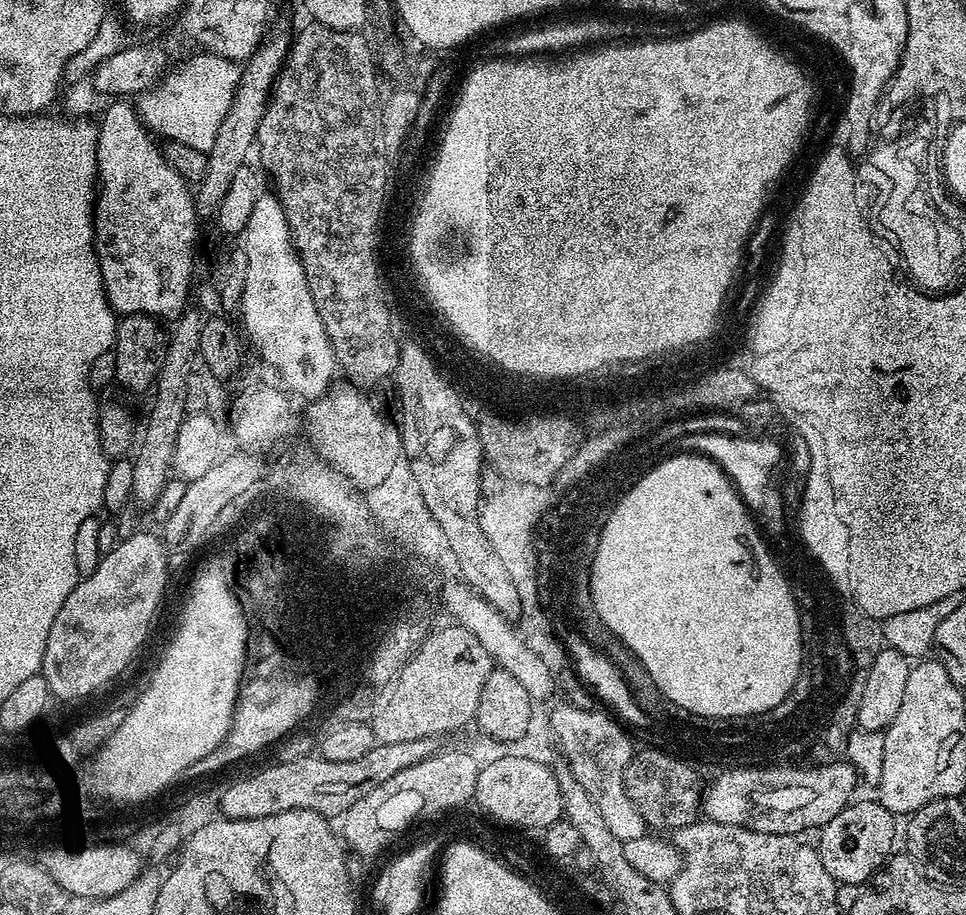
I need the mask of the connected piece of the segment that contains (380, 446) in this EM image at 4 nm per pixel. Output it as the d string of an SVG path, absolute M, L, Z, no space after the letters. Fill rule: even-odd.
M351 382L344 383L333 383L323 396L307 405L304 428L323 463L337 472L348 472L356 484L376 484L376 480L384 480L384 472L396 460L396 432L376 414L377 408L372 409L367 391Z

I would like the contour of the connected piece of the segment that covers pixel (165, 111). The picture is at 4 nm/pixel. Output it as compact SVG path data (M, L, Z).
M200 50L195 54L143 93L138 100L138 111L149 133L164 136L165 141L186 142L186 146L208 153L218 138L218 126L222 126L226 110L230 110L234 90L240 82L241 65L212 52Z

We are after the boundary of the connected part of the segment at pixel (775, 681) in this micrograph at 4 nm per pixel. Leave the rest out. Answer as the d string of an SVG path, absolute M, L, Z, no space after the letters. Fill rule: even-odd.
M661 459L659 463L652 465L643 473L641 480L636 485L636 491L631 491L627 495L627 500L623 500L623 504L620 504L619 511L612 518L611 524L608 524L608 531L604 533L604 541L600 546L599 560L596 562L595 592L596 602L600 608L600 621L616 632L620 632L620 635L624 636L624 639L628 640L628 643L632 644L633 648L636 648L640 656L643 656L644 664L649 664L648 668L651 668L652 675L655 676L656 680L659 680L660 687L664 688L664 692L668 693L674 702L679 701L685 707L696 709L696 712L708 715L713 713L728 715L728 713L759 711L760 709L768 708L768 705L782 702L790 694L791 688L794 687L798 680L804 655L804 644L800 630L799 606L796 604L795 595L788 593L784 580L781 580L776 568L772 568L772 560L768 560L768 556L764 556L764 548L760 548L760 540L756 540L756 533L752 532L752 528L749 527L748 519L744 517L744 511L741 511L740 504L736 504L736 498L732 492L729 492L728 484L725 484L724 479L721 479L720 472L716 472L716 468L712 468L712 464L704 464L704 460L672 460L668 462L666 459Z

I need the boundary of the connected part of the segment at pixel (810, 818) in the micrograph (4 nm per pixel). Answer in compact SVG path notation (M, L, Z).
M833 762L819 766L760 766L756 770L730 770L711 777L702 792L702 812L705 817L726 826L742 826L762 834L795 836L806 826L823 828L857 795L858 777L851 764Z

